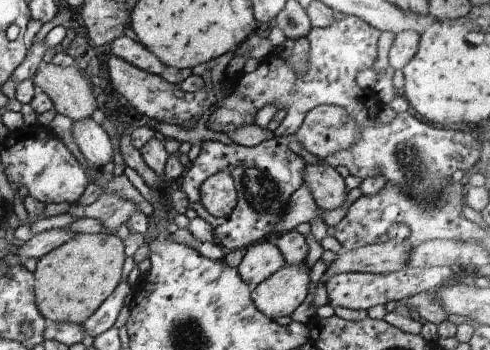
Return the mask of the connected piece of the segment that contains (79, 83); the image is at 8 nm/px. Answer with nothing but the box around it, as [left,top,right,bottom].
[31,63,98,122]

